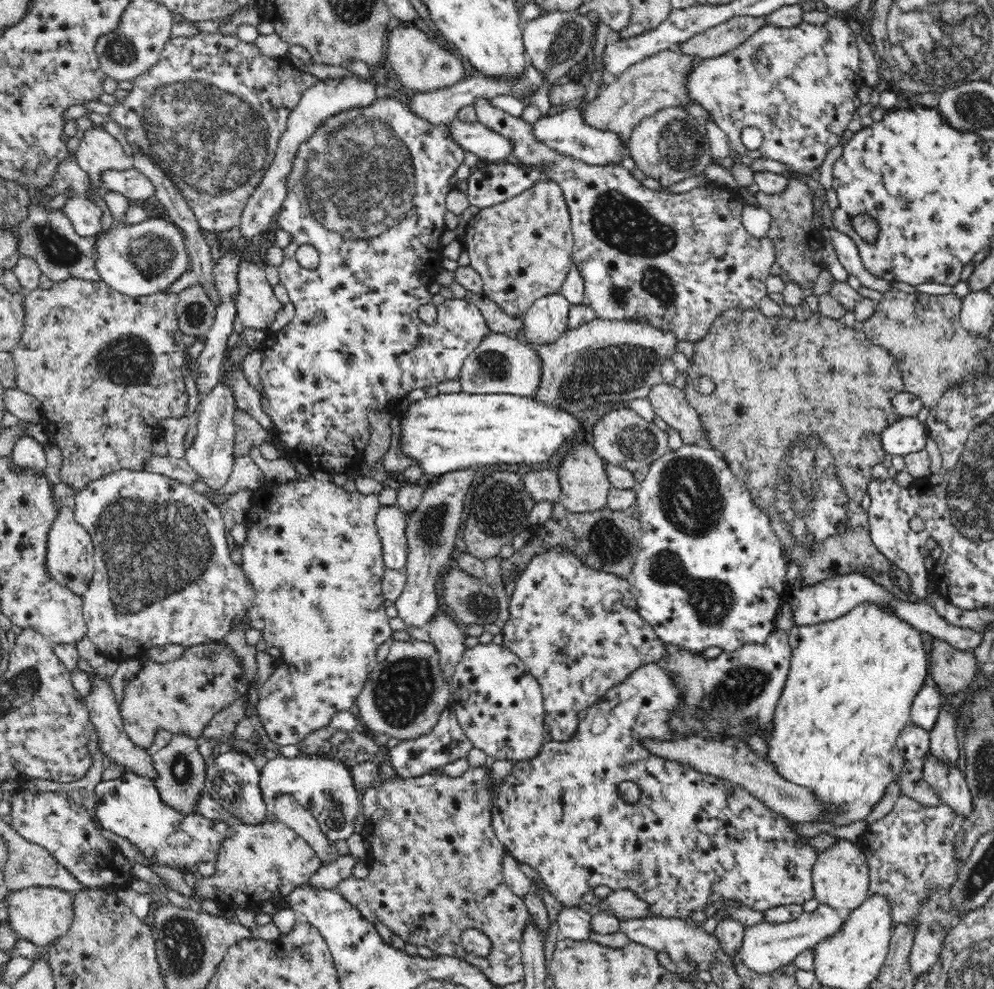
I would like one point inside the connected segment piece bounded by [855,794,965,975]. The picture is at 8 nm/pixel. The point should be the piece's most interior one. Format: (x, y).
(911, 852)

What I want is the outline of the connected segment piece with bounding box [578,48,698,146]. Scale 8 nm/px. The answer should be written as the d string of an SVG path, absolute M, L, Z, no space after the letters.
M674 48L645 58L627 68L619 77L600 84L595 98L578 108L580 116L588 126L616 134L620 143L626 146L631 133L645 118L659 110L692 102L686 91L686 74L697 61L692 55L682 54Z

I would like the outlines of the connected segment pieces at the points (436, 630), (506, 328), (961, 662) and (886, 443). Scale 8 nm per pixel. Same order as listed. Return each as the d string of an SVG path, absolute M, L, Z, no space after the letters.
M443 615L430 621L426 629L430 633L431 643L439 652L443 674L451 680L451 674L467 649L465 639L468 635L464 626L458 620L452 620L451 616Z
M468 291L464 299L480 309L491 333L514 337L521 330L522 317L508 316L483 293L474 294Z
M934 639L929 653L930 683L938 685L944 696L952 696L968 688L978 670L977 658L948 643Z
M902 417L886 426L880 434L880 444L888 456L912 454L924 450L927 427L916 417Z

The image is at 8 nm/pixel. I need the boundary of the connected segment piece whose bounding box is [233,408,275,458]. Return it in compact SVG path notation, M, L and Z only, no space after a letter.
M237 408L234 414L235 422L235 458L249 454L252 446L271 442L275 435L271 430L264 428L250 414Z

